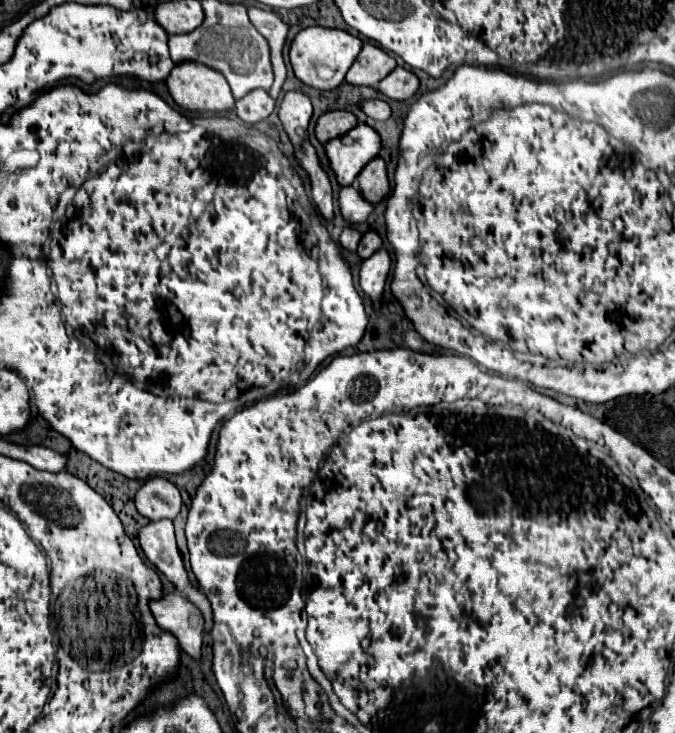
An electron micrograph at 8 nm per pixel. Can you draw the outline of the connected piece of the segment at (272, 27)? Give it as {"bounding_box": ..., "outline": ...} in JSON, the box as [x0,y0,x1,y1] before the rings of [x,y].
{"bounding_box":[248,8,288,100],"outline":[[[250,8],[248,16],[250,16],[250,22],[254,24],[254,28],[258,28],[258,32],[262,32],[262,36],[268,40],[270,60],[272,60],[272,68],[274,68],[274,84],[268,94],[276,100],[282,90],[282,84],[286,80],[286,66],[284,66],[284,58],[282,58],[282,48],[286,42],[288,24],[284,24],[276,14],[264,12],[260,8]]]}

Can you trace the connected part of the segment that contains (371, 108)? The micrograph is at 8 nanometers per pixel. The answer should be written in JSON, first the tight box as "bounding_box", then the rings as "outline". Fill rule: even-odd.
{"bounding_box":[360,98,390,120],"outline":[[[374,98],[362,100],[360,110],[372,120],[388,120],[390,118],[390,106],[384,100],[374,100]]]}

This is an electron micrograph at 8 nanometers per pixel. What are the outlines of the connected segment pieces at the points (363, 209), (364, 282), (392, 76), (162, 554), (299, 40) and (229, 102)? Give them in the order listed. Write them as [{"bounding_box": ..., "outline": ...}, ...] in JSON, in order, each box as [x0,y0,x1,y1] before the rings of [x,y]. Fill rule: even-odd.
[{"bounding_box":[338,186,374,226],"outline":[[[346,186],[346,188],[340,190],[338,206],[340,206],[340,214],[342,214],[344,222],[350,224],[350,226],[366,222],[368,214],[374,208],[370,202],[366,202],[362,198],[362,194],[360,194],[360,190],[356,186]]]},{"bounding_box":[360,250,390,310],"outline":[[[386,250],[374,252],[370,258],[366,258],[360,266],[360,288],[366,296],[372,298],[372,306],[378,310],[380,296],[384,292],[384,284],[390,272],[390,254]]]},{"bounding_box":[378,66,418,100],"outline":[[[396,66],[380,84],[378,90],[392,100],[406,100],[418,90],[418,78],[414,72]]]},{"bounding_box":[138,520,212,630],"outline":[[[158,520],[158,522],[148,522],[138,530],[138,540],[140,548],[146,556],[146,560],[160,570],[180,594],[190,598],[204,614],[206,618],[206,630],[212,628],[212,608],[208,598],[202,594],[202,590],[192,588],[188,582],[188,574],[182,562],[182,556],[176,548],[176,538],[174,538],[174,526],[170,520]]]},{"bounding_box":[288,26,362,90],"outline":[[[312,26],[312,28],[304,28],[296,34],[296,38],[292,40],[290,44],[290,52],[288,52],[288,58],[290,58],[290,64],[292,64],[292,70],[296,74],[296,78],[312,88],[318,88],[318,90],[332,90],[336,88],[348,68],[352,66],[354,62],[354,56],[358,56],[362,48],[362,40],[358,36],[352,36],[350,32],[346,30],[336,30],[336,28],[322,28],[322,26]],[[314,62],[324,62],[328,64],[332,70],[334,70],[334,76],[328,78],[328,80],[322,80],[316,76],[316,68],[314,68]]]},{"bounding_box":[166,62,234,114],"outline":[[[186,62],[176,66],[166,84],[170,96],[182,110],[210,114],[234,110],[234,98],[222,74],[202,64]]]}]

